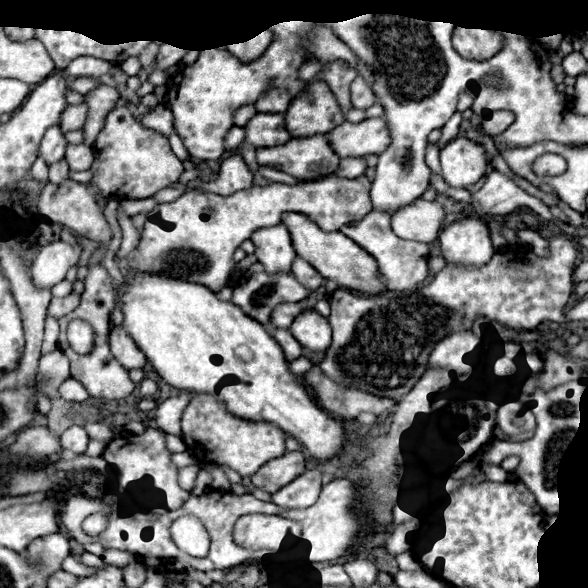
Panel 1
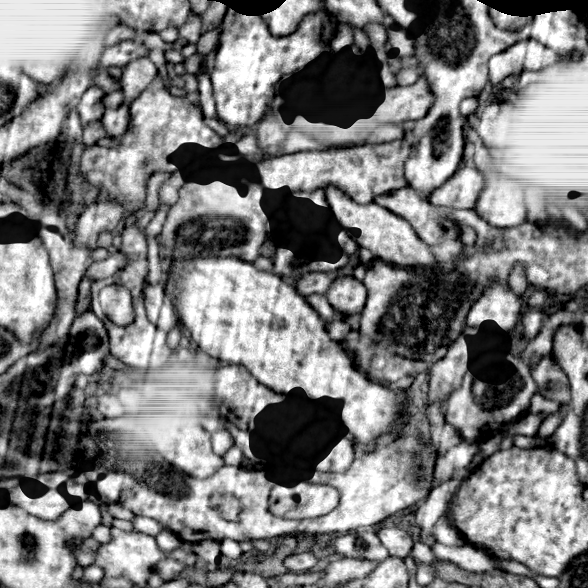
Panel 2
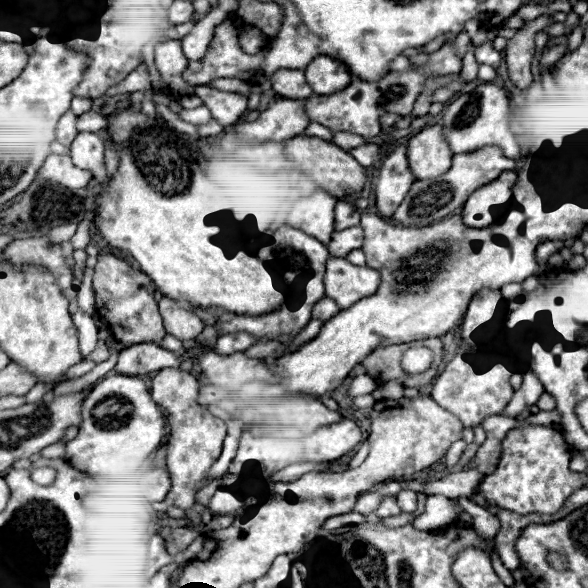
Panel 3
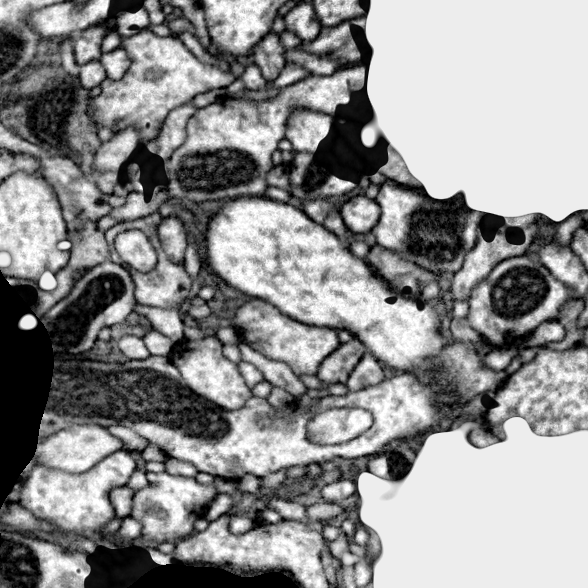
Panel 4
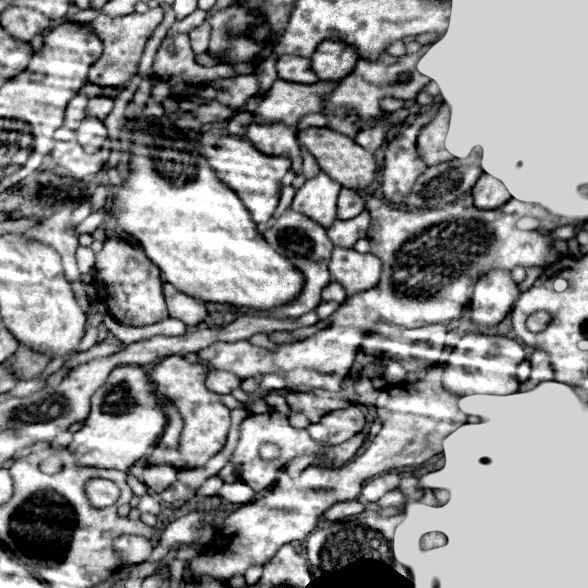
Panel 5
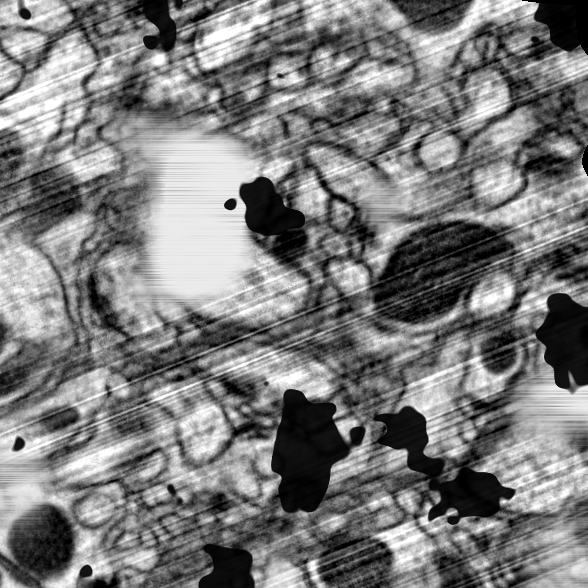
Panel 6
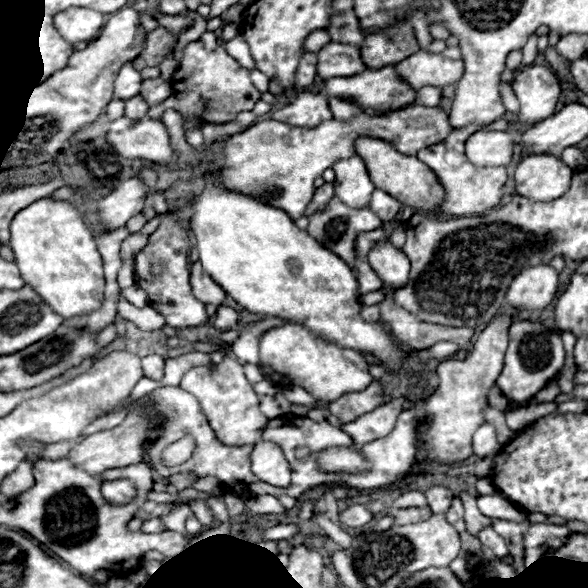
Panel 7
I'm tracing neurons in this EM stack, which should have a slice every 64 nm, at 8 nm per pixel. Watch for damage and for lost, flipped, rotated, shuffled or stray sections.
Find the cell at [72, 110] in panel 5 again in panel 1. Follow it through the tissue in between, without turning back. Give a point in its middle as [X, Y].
[52, 148]

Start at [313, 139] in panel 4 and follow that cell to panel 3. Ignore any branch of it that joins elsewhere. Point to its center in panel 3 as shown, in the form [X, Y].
[315, 215]

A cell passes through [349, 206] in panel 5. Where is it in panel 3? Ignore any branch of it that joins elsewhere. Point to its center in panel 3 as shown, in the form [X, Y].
[347, 217]

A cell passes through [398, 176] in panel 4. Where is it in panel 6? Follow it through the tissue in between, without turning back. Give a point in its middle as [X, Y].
[353, 179]

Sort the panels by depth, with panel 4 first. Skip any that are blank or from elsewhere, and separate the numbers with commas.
4, 2, 1, 7, 6, 5, 3

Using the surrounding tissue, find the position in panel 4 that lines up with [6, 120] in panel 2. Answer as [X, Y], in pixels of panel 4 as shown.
[5, 78]

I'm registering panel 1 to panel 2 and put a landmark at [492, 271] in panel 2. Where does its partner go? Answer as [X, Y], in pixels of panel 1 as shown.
[457, 303]

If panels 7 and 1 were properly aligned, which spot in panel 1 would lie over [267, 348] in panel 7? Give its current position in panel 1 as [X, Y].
[188, 420]

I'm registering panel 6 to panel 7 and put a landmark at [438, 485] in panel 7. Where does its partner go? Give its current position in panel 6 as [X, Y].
[408, 489]

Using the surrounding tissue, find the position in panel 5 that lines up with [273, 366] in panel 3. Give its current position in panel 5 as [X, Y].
[279, 355]

